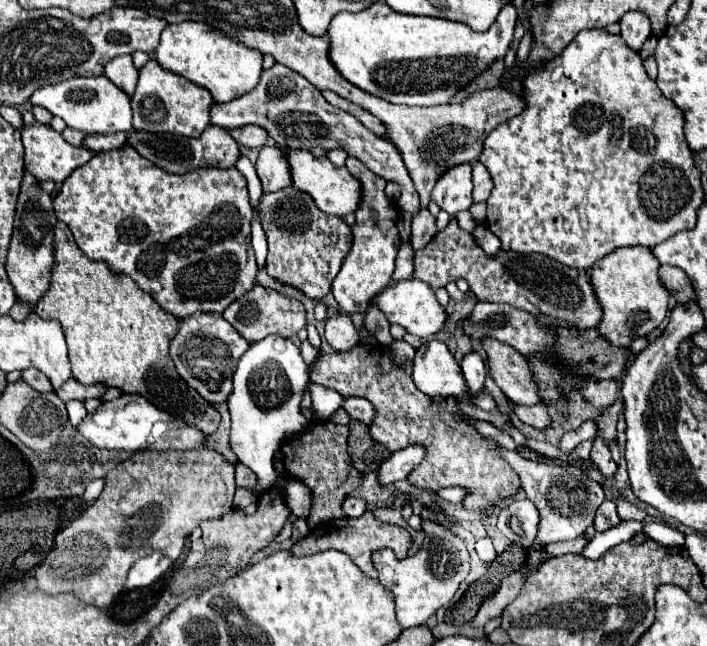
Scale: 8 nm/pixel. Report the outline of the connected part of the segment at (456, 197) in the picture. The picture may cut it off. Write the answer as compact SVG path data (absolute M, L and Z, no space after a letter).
M452 166L438 178L430 200L440 206L440 210L454 216L460 210L468 210L472 206L472 166Z

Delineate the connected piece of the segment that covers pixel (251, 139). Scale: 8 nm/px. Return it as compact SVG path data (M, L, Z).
M242 126L242 128L238 128L238 130L230 130L230 136L238 142L238 144L242 144L242 146L264 146L266 142L268 142L268 134L266 134L266 130L262 130L262 128L258 128L258 126Z

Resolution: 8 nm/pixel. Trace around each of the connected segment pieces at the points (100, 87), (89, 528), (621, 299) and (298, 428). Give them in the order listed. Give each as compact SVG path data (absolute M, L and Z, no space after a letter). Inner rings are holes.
M76 76L60 84L50 84L38 88L32 98L32 104L44 106L54 116L60 116L68 128L82 130L86 134L114 134L132 130L132 110L130 98L118 86L114 86L106 76Z
M152 450L136 452L132 458L116 464L108 472L100 498L58 534L54 550L34 572L38 588L46 594L74 592L86 604L108 608L122 592L126 574L136 564L136 560L152 554L154 550L162 552L170 560L176 560L184 548L186 536L190 536L198 522L220 518L232 510L234 490L234 466L214 450L170 450L166 454L154 454Z
M644 246L614 250L614 254L608 254L592 266L592 286L604 308L604 320L598 324L598 330L614 346L626 346L640 336L648 336L666 318L670 292L660 284L658 268L658 258Z
M266 336L264 340L258 340L254 344L250 344L250 348L244 352L244 356L240 358L236 372L234 372L234 390L228 396L228 408L230 408L230 416L232 416L232 430L230 430L230 444L234 454L238 456L238 460L242 464L246 464L258 478L258 490L270 488L274 486L274 482L278 480L278 474L274 470L274 454L276 450L280 450L282 442L292 438L294 434L302 432L308 428L308 420L300 414L300 400L306 392L310 378L308 378L308 364L302 360L298 346L290 340L290 338L282 338L282 336ZM276 380L284 380L284 390L276 384Z

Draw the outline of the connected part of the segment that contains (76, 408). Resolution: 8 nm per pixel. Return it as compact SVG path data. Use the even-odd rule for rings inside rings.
M70 400L70 402L66 402L66 408L68 408L70 424L72 424L72 426L78 426L78 422L82 422L82 418L86 416L84 402L80 402L80 400Z

